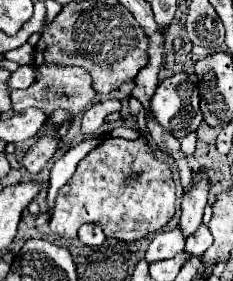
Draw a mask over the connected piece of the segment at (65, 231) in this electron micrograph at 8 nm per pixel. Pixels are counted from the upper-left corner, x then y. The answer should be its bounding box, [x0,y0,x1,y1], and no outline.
[50,138,176,242]

